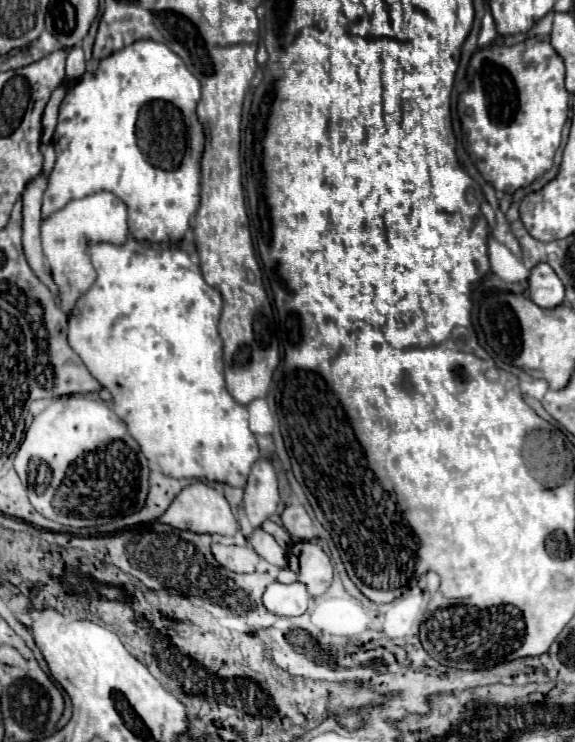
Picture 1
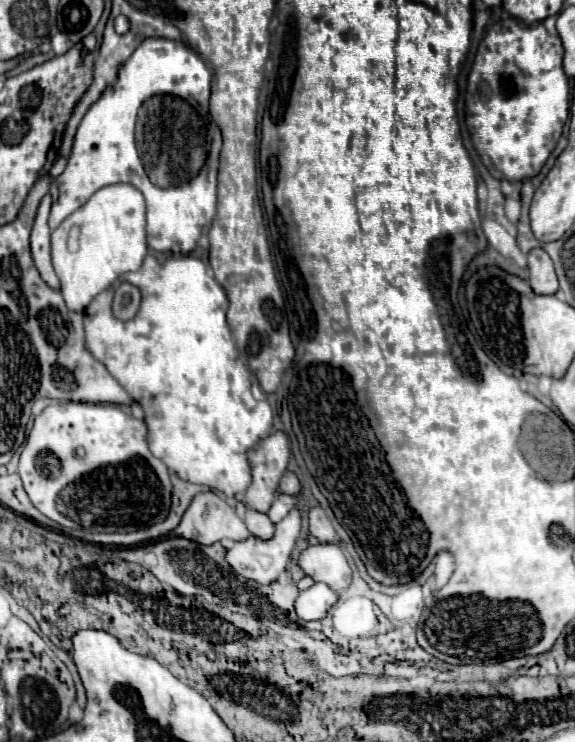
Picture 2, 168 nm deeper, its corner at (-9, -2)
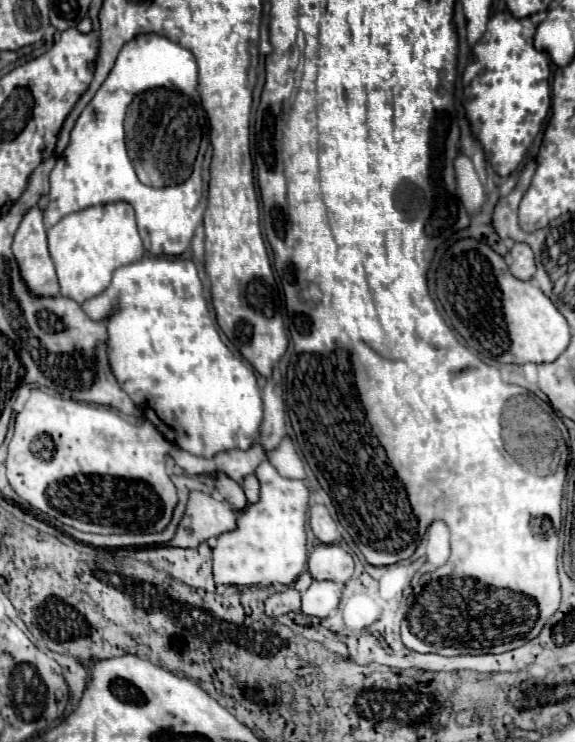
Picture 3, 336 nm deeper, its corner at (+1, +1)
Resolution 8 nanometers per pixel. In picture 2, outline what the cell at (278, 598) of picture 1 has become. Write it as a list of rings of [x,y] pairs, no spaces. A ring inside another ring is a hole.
[[[313,584],[301,590],[295,598],[295,612],[301,620],[319,620],[337,602],[337,594],[327,588],[327,584]]]

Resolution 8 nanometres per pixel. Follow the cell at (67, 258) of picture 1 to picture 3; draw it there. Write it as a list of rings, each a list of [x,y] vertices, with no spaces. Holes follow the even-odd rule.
[[[127,203],[95,205],[77,213],[65,215],[57,225],[47,229],[49,253],[53,257],[61,295],[83,303],[103,293],[117,267],[139,261],[145,255],[141,237],[135,225],[135,211]]]

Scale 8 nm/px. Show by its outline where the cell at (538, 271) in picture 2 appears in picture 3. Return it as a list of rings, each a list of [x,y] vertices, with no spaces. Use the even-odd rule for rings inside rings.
[[[515,243],[511,247],[511,267],[509,267],[509,271],[521,281],[529,281],[533,277],[535,265],[533,265],[533,251],[529,249],[529,245]]]

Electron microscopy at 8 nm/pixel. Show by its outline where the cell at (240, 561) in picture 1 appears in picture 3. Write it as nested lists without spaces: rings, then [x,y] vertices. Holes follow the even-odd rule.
[[[263,461],[255,475],[261,483],[259,501],[247,503],[245,509],[233,509],[237,529],[217,537],[217,547],[213,549],[213,577],[217,583],[225,585],[291,585],[303,573],[307,561],[305,523],[309,491],[303,481],[281,477],[269,461]]]

